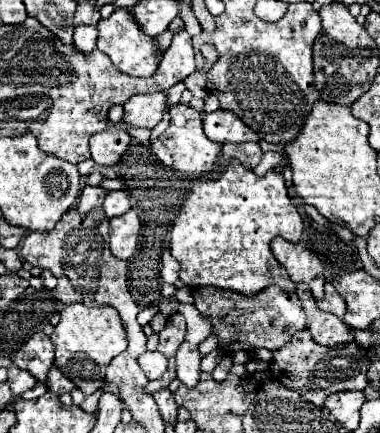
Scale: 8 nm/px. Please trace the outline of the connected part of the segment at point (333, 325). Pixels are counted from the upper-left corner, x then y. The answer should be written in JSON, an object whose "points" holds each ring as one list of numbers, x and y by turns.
{"points":[[299,283,297,285,297,297,303,305,303,311,307,315,307,329,311,331,313,339,319,345,331,347,331,345,339,345,339,343,347,343,351,341,351,327,345,325,345,321,341,321,339,317,335,317,333,313,321,311,315,303,315,299,311,297,311,291,307,289,307,285]]}

